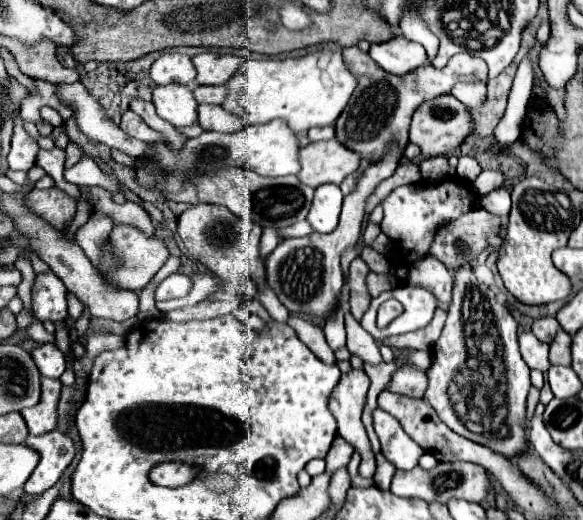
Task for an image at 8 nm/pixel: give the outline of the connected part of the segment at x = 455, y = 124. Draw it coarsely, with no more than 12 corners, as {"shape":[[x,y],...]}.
{"shape":[[454,95],[412,115],[410,141],[424,157],[448,155],[472,133]]}

